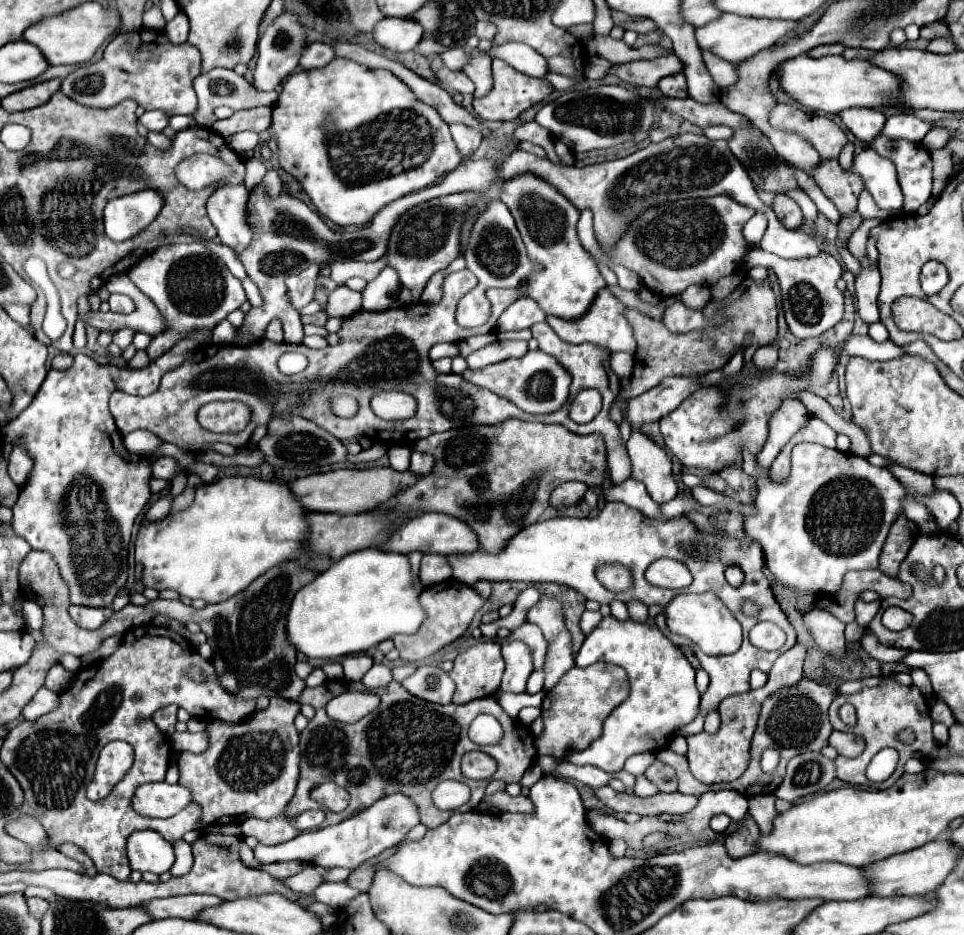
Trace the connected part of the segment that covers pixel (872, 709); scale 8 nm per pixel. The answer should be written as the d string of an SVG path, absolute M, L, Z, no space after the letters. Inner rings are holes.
M889 679L881 686L865 687L865 689L861 689L861 691L855 693L855 695L837 695L835 701L833 701L831 707L829 707L829 719L831 719L831 723L833 723L833 727L835 727L837 731L853 733L853 735L857 735L857 737L861 737L861 739L865 741L865 751L863 751L859 757L855 757L855 759L837 757L837 759L835 759L837 777L839 777L841 781L845 781L845 783L851 783L851 785L867 785L867 787L875 787L875 789L887 789L887 787L891 787L891 785L901 777L903 765L907 763L907 759L911 759L911 757L923 757L923 759L927 759L927 761L939 759L939 749L941 749L941 747L939 747L939 743L937 743L937 739L933 737L933 731L931 731L933 719L931 719L931 715L929 715L929 705L927 705L925 697L923 697L923 705L921 705L921 691L919 691L915 685L913 685L913 687L905 687L905 685L895 683ZM845 703L851 703L851 705L855 707L855 711L857 711L857 723L855 723L853 727L845 725L845 723L839 719L839 715L837 715L839 707L845 705ZM905 729L911 729L911 731L915 733L915 741L913 741L913 743L903 743L903 741L899 741L897 735L899 735L901 731L905 731ZM885 747L897 749L897 753L899 753L899 765L897 765L895 773L893 773L889 779L885 779L885 781L881 781L881 783L871 783L871 781L865 777L865 769L867 769L869 761L871 761L881 749L885 749Z

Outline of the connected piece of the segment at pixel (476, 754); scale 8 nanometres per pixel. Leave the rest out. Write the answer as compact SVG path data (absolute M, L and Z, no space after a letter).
M469 751L463 755L461 771L469 779L489 779L495 769L497 767L493 763L493 757L489 757L483 751Z

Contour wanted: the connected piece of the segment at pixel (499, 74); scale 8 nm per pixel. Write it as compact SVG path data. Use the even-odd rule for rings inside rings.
M493 59L493 89L479 99L473 99L473 109L477 113L479 119L487 119L487 121L511 121L517 119L525 109L545 101L549 97L549 83L545 79L533 79L527 77L525 73L513 69L511 65L507 65L501 59Z

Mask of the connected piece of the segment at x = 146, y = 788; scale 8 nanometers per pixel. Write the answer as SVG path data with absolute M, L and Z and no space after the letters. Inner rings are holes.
M165 781L161 783L145 783L141 787L137 787L135 795L131 797L131 805L133 811L143 815L143 817L171 817L175 813L179 813L187 803L191 803L189 799L189 791L181 785L169 785Z

